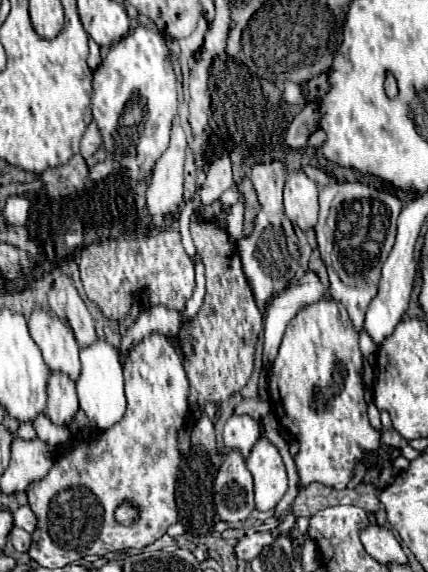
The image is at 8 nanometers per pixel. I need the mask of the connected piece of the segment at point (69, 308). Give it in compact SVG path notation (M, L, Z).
M62 273L60 277L56 277L56 281L52 283L50 291L48 291L48 307L56 313L56 315L64 315L68 325L72 327L80 347L88 347L96 341L96 333L94 333L94 321L88 315L88 309L84 305L84 301L80 299L72 275L70 273Z

